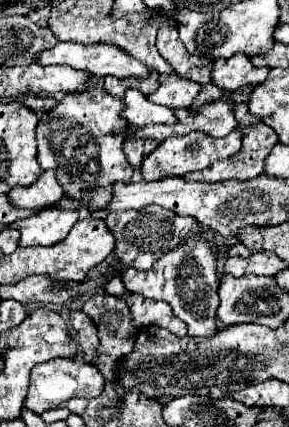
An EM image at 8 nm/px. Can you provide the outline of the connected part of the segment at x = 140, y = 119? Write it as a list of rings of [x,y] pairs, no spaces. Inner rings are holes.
[[[127,89],[123,103],[125,103],[125,109],[123,109],[121,117],[129,125],[143,127],[143,125],[153,125],[153,123],[165,123],[165,125],[177,123],[177,117],[173,117],[173,111],[169,107],[151,103],[137,89]]]

